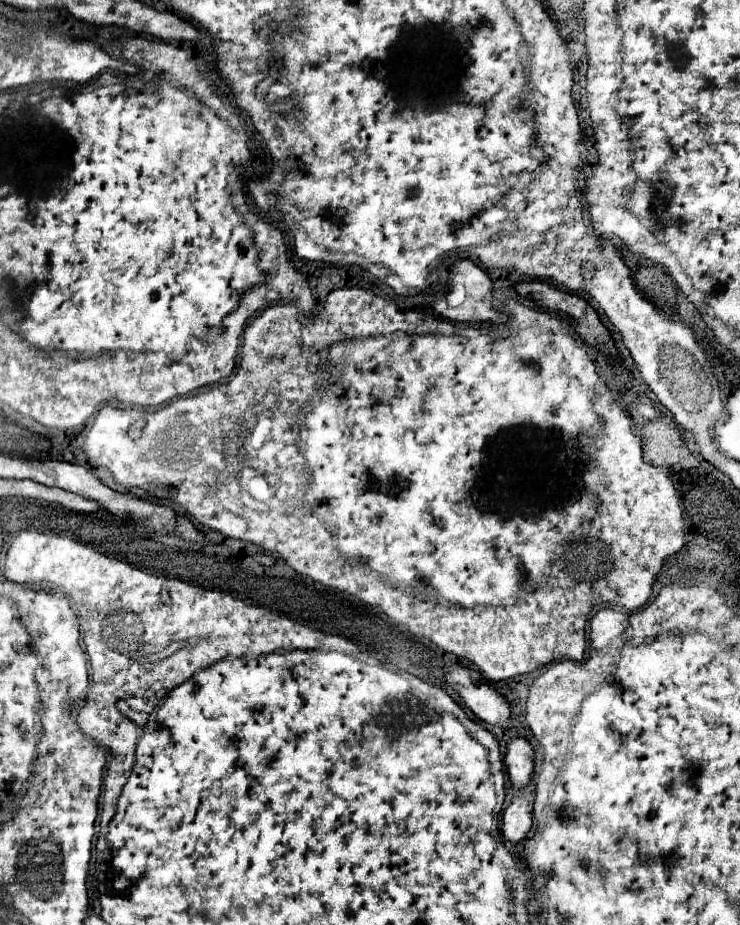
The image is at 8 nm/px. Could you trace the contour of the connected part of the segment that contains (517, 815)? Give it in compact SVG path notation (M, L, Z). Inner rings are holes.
M516 795L512 799L512 805L502 815L502 833L508 841L518 843L520 839L526 837L526 833L532 827L532 813L530 811L532 811L530 803L526 801L524 795Z

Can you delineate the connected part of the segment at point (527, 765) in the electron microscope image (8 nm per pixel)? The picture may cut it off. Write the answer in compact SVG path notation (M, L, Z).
M506 735L506 755L504 763L508 767L510 781L516 789L522 789L528 785L532 769L534 769L534 751L530 743L520 735Z

